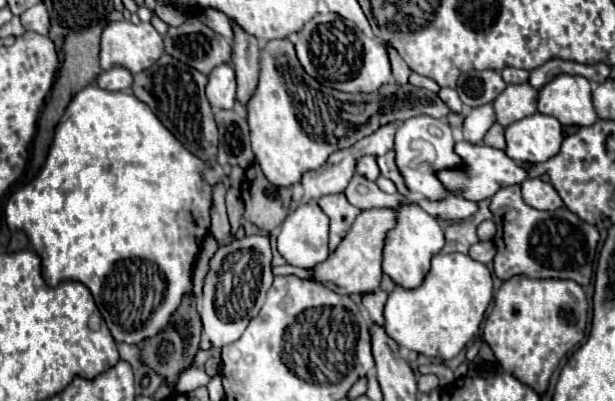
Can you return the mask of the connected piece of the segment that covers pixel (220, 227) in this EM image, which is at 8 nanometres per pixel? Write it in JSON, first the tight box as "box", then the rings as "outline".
{"box":[210,186,232,246],"outline":[[[214,186],[214,204],[212,204],[212,228],[210,234],[214,236],[214,240],[218,242],[218,246],[226,246],[226,242],[230,242],[232,232],[230,232],[230,222],[226,216],[226,206],[224,206],[224,194],[226,194],[226,186]]]}

